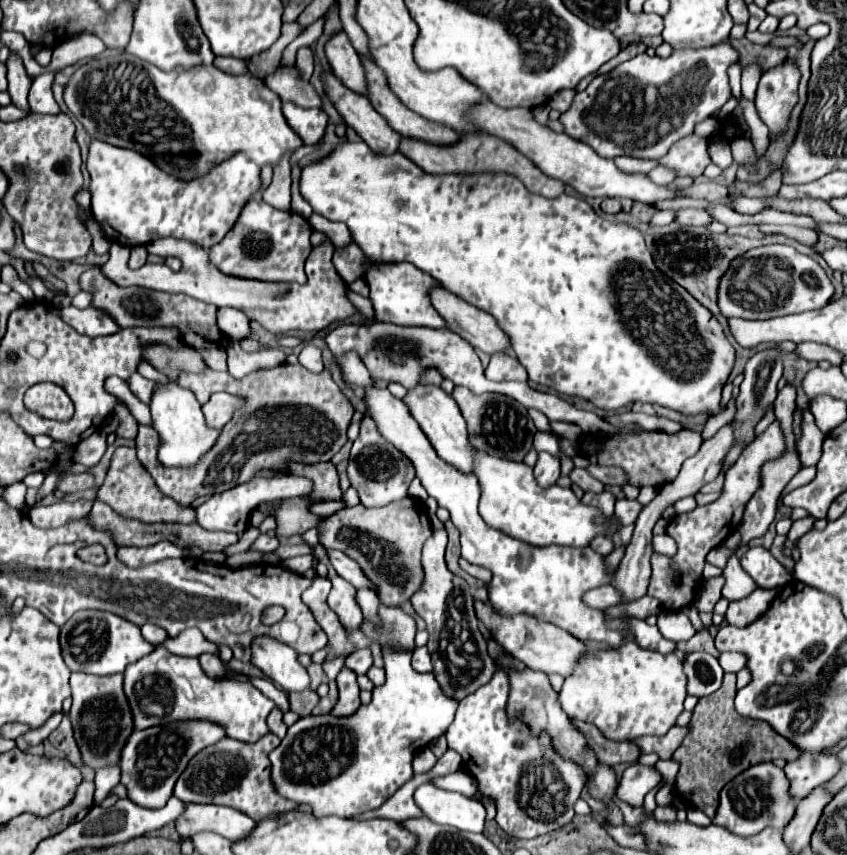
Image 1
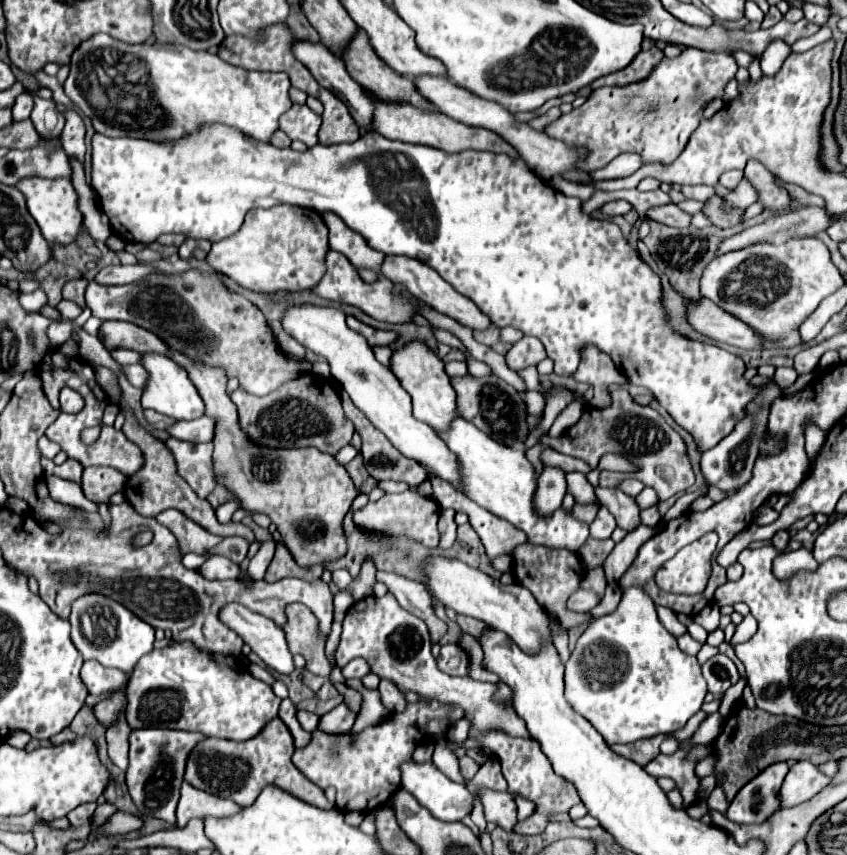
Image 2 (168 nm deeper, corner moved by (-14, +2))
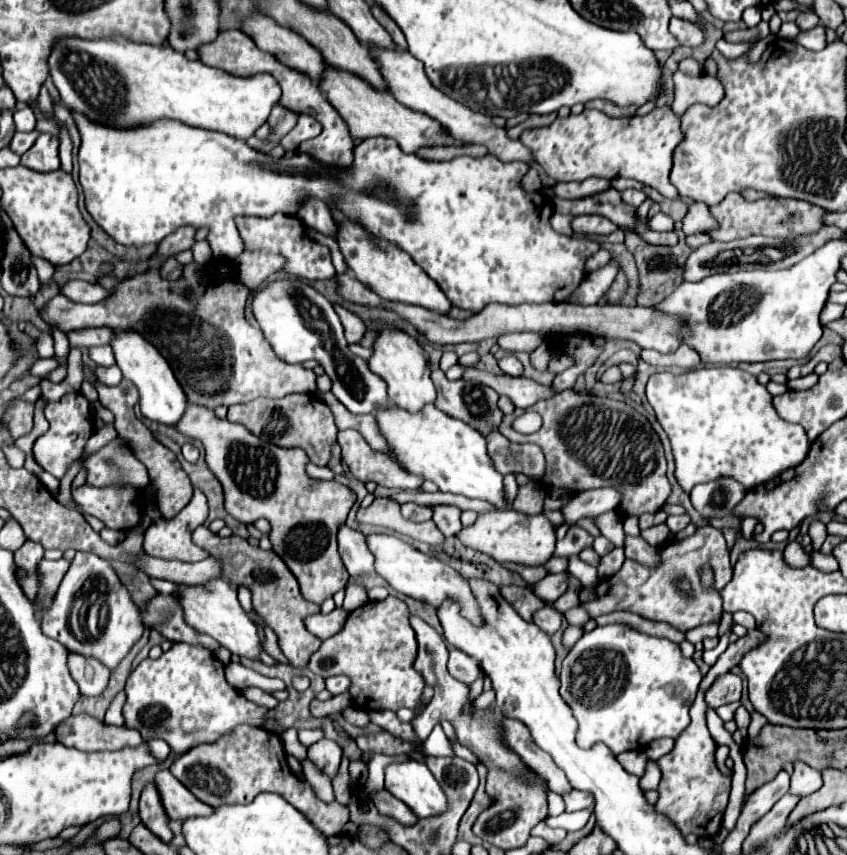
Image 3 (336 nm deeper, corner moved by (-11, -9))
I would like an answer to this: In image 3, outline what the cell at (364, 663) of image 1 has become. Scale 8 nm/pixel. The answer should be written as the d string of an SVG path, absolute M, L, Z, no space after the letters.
M344 675L326 677L326 691L330 691L332 695L340 695L346 689L348 689L348 677L344 677Z

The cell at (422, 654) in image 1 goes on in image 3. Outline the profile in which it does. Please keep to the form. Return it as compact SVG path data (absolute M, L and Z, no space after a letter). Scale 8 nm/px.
M458 649L450 651L448 671L454 679L458 679L462 683L474 683L480 675L480 667L478 667L476 659L472 659L470 655L464 655L464 651L458 651Z

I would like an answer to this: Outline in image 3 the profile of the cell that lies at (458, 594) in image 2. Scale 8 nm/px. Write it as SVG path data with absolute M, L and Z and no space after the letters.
M372 533L372 535L366 535L366 543L368 543L368 551L372 551L372 555L374 555L376 573L380 577L384 577L398 593L404 593L408 597L424 601L436 609L442 605L444 599L454 599L456 603L460 603L464 617L472 619L472 623L476 623L476 625L484 623L478 603L468 587L468 581L458 571L454 571L450 565L440 563L434 557L428 557L426 553L414 549L412 545L404 543L402 539L398 539L394 535Z

